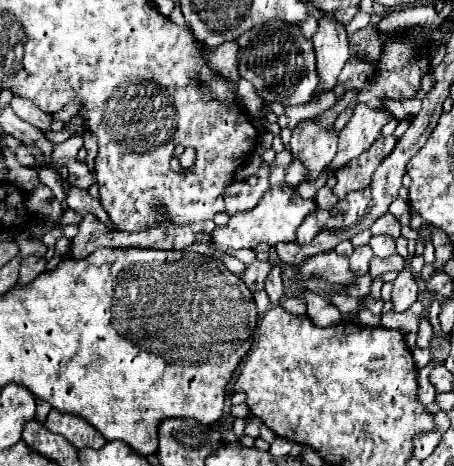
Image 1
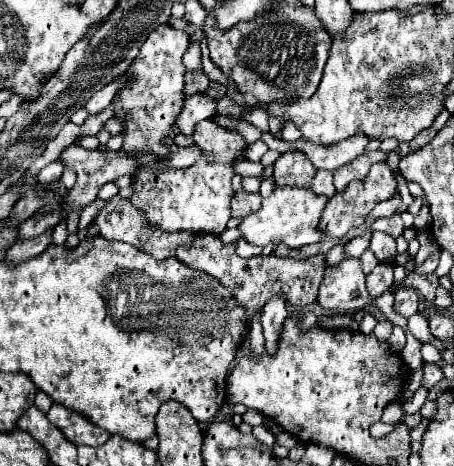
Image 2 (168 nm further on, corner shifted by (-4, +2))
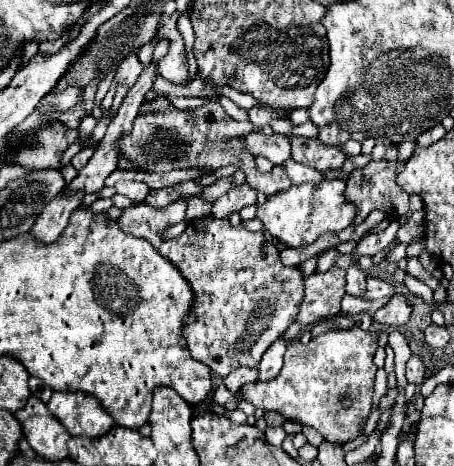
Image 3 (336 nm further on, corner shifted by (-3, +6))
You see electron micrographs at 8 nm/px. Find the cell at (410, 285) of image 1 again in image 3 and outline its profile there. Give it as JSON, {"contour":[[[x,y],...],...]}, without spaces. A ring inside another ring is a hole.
{"contour":[[[393,295],[389,299],[387,305],[383,305],[375,315],[373,319],[377,323],[387,323],[387,325],[393,325],[393,327],[401,327],[409,321],[409,315],[411,315],[411,305],[407,301],[407,297],[403,295]]]}

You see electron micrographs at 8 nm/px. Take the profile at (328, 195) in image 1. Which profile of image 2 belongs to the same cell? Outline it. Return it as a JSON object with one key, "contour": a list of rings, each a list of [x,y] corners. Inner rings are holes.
{"contour":[[[318,171],[316,177],[312,179],[310,191],[316,193],[316,195],[332,197],[332,195],[336,193],[336,189],[334,189],[334,185],[332,185],[332,173],[330,173],[330,171]]]}

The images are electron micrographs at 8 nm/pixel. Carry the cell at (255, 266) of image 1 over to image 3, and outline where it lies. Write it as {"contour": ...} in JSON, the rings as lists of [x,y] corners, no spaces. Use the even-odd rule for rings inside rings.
{"contour":[[[203,217],[189,221],[179,237],[159,247],[159,253],[175,263],[195,293],[195,305],[183,327],[189,351],[221,377],[241,365],[257,367],[267,347],[289,329],[299,313],[305,277],[299,267],[285,267],[279,261],[275,245],[267,243],[263,233],[233,229],[229,219]]]}

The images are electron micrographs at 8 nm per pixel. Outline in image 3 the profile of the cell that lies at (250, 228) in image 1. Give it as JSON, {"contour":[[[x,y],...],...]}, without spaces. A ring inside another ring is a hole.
{"contour":[[[323,179],[319,185],[291,185],[287,191],[275,193],[275,197],[267,197],[267,201],[257,207],[257,219],[261,219],[265,223],[265,229],[287,247],[311,245],[321,233],[339,233],[353,223],[355,207],[343,199],[343,189],[345,181],[339,179]]]}

